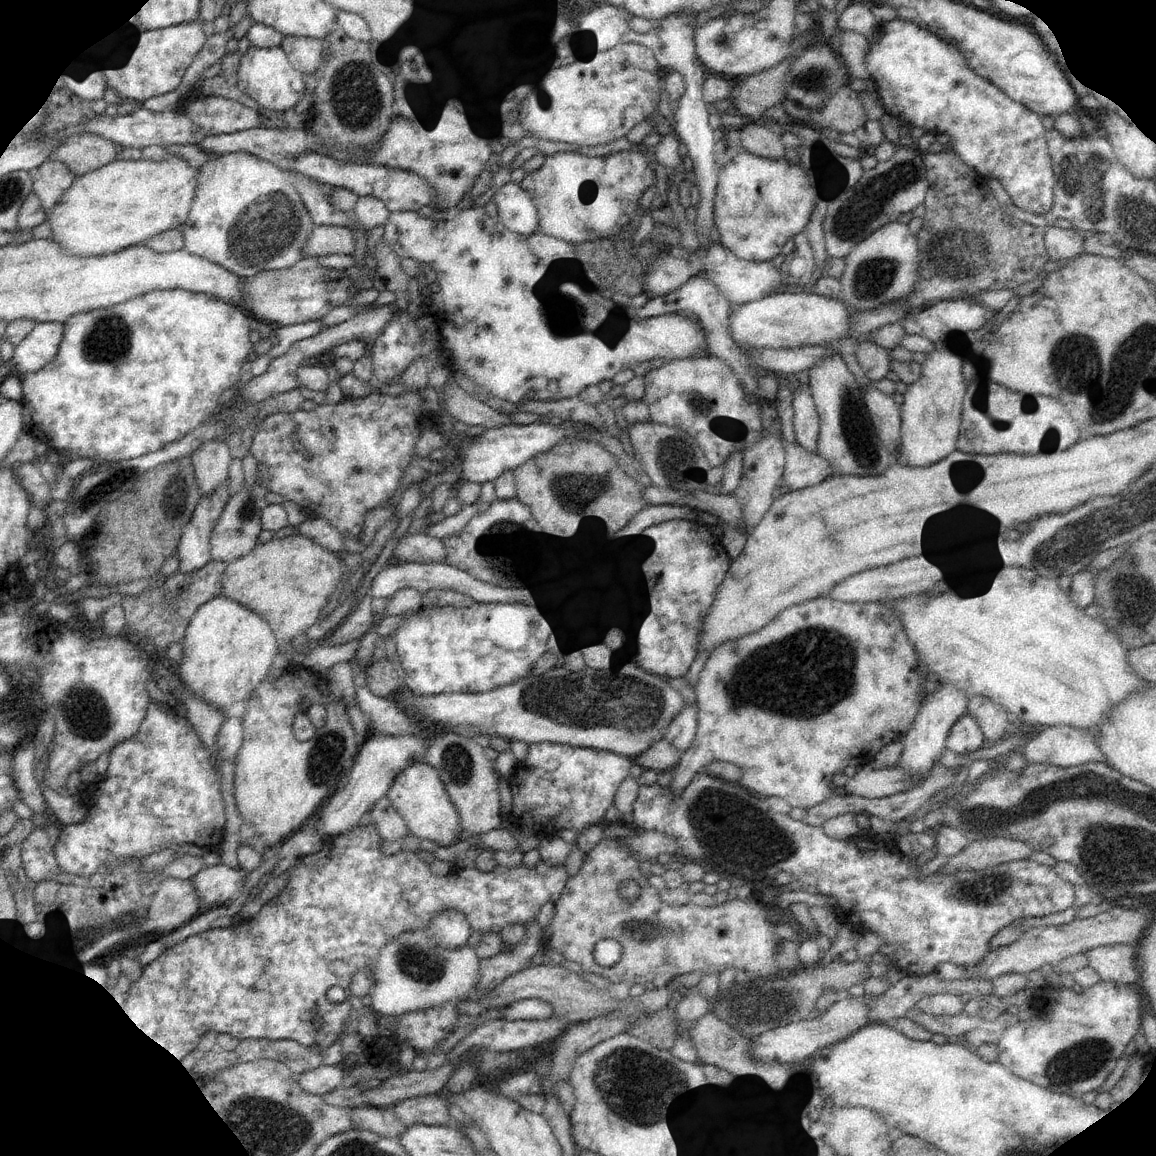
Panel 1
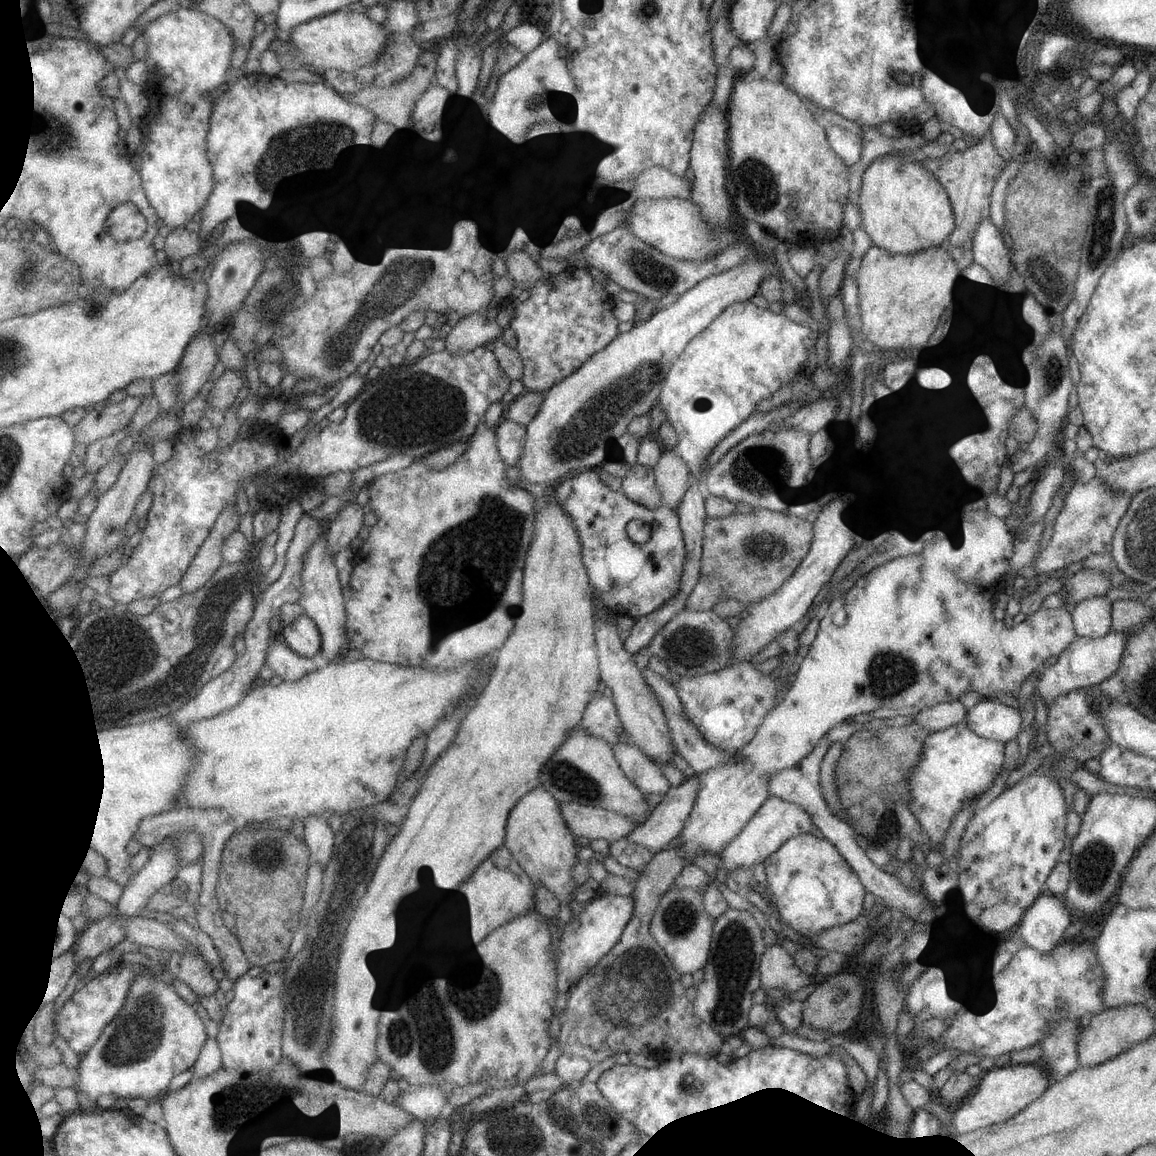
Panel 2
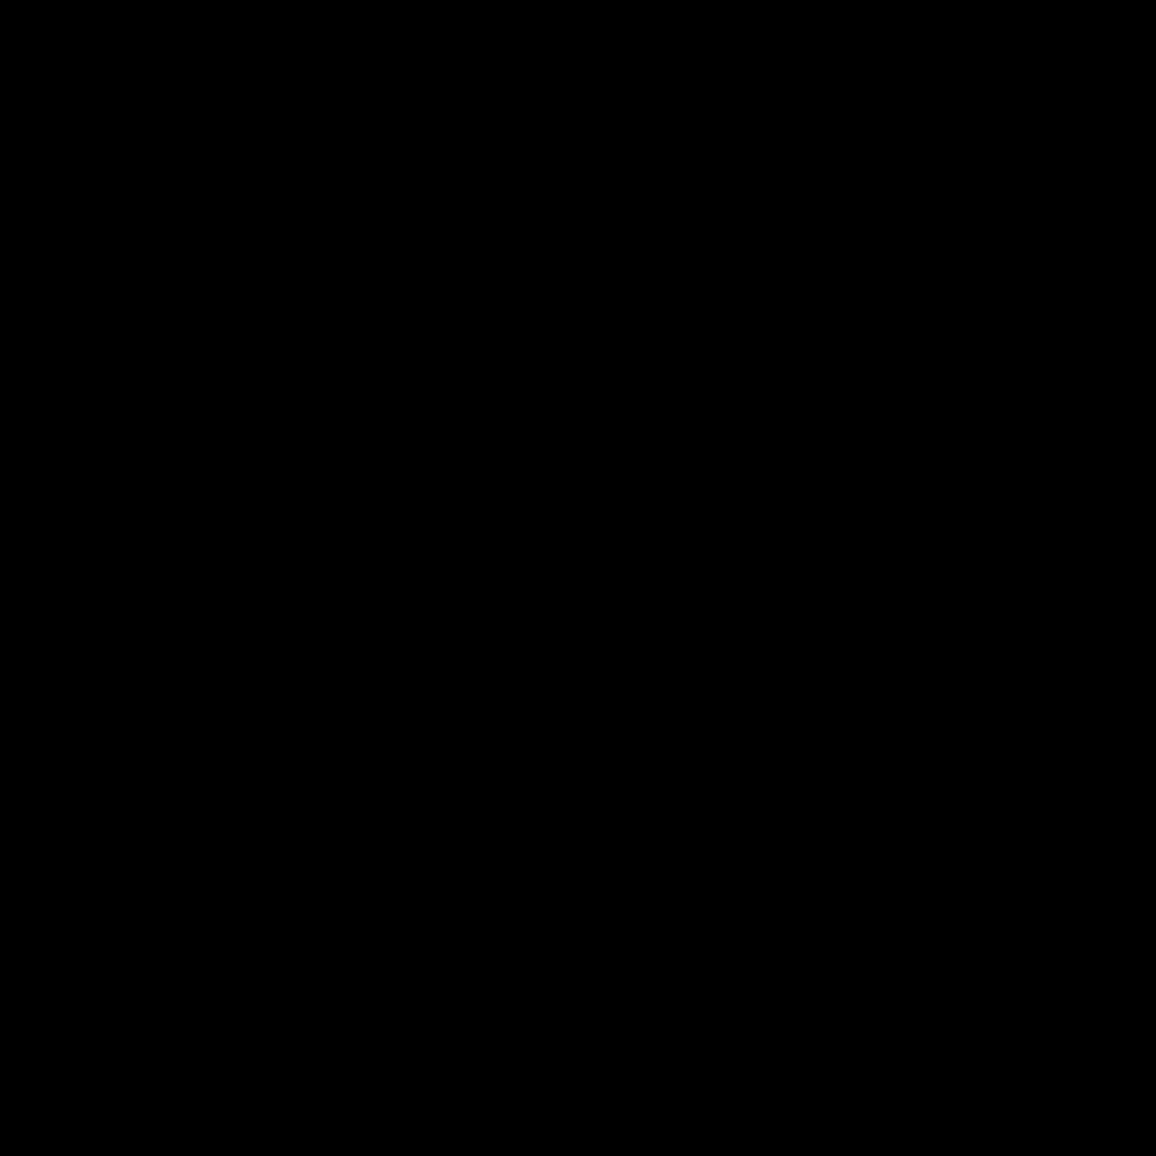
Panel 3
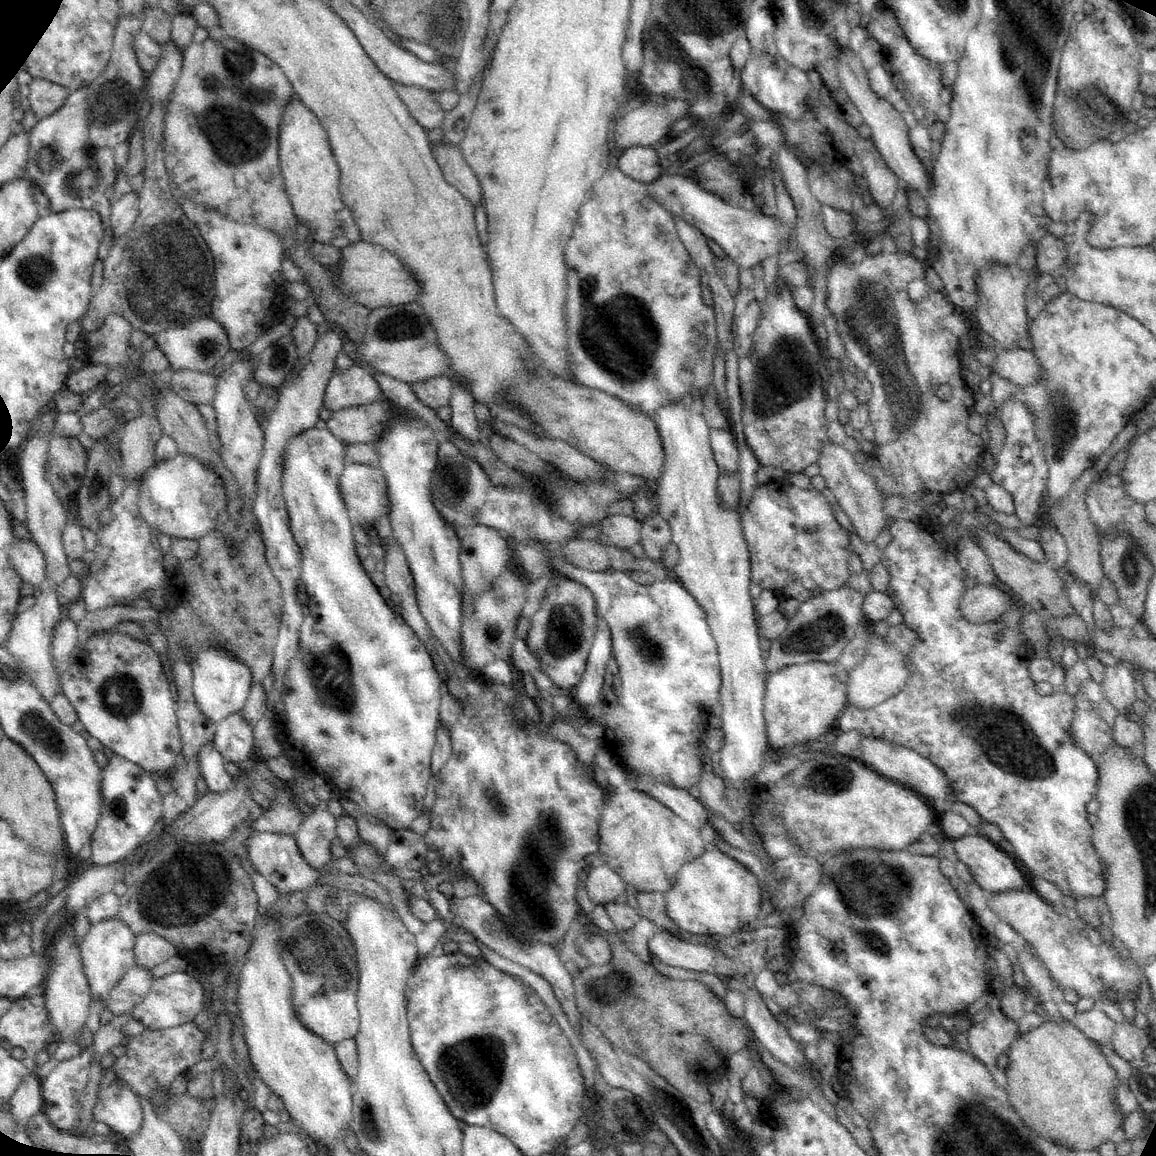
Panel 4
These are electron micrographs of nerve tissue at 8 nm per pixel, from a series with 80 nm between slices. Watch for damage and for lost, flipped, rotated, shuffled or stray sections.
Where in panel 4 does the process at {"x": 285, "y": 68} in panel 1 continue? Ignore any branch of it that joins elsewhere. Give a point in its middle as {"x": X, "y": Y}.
{"x": 176, "y": 998}

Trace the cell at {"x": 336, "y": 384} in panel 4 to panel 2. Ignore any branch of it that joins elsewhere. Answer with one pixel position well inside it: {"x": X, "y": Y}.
{"x": 636, "y": 767}

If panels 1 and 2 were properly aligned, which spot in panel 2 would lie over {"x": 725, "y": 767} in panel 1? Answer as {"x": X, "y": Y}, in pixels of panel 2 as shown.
{"x": 458, "y": 452}

